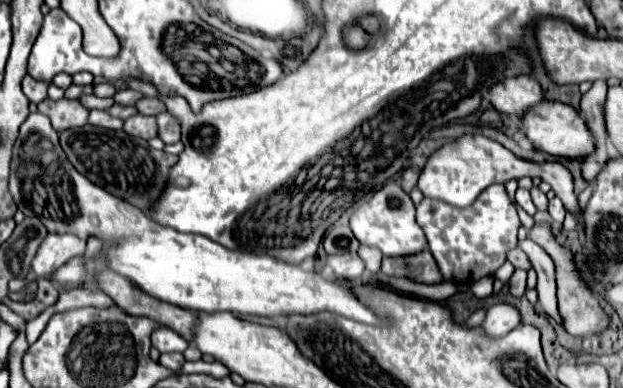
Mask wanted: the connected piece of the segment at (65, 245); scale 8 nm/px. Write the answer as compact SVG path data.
M48 235L42 241L42 247L38 247L38 253L34 255L32 269L38 277L50 277L54 269L60 269L66 261L74 257L82 257L86 249L86 241L74 237L74 235Z

